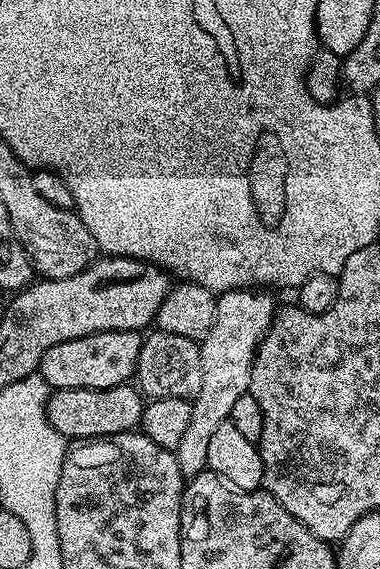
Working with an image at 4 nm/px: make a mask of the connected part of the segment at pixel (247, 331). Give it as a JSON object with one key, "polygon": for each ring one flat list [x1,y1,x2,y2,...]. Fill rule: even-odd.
{"polygon":[[236,288,230,292,222,292,217,296,215,326,211,326,211,330,206,334,205,339,200,341,201,361,203,362,203,386,199,386,199,394,194,396,191,401,193,406,191,423,188,424,187,430,183,433,183,438,179,441,179,446,175,449,182,477,192,478,208,469,207,446,211,443,211,434,215,434,215,430,220,424,228,421,231,406,235,406,236,400,244,392,249,391,257,345,265,337,265,332,271,326,275,315,273,296,272,291,258,290,256,288]]}

